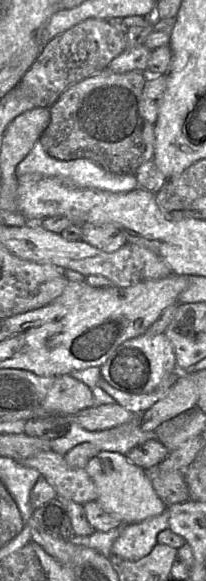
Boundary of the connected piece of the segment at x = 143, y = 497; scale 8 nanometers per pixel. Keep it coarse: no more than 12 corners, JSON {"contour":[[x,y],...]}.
{"contour":[[101,451],[86,471],[123,525],[167,510],[147,470]]}

